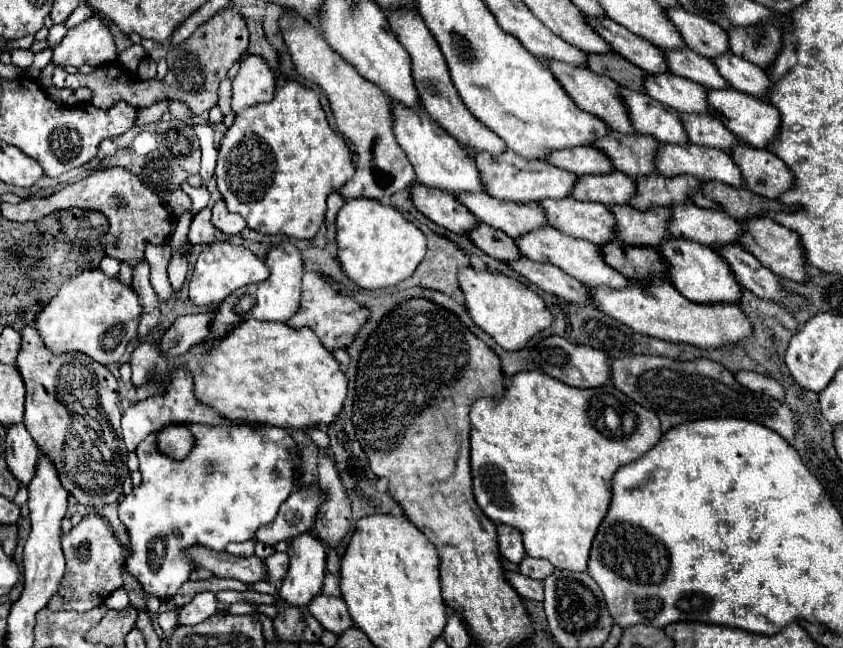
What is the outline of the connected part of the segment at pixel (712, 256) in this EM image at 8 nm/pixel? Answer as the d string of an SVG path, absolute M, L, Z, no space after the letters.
M668 239L668 243L660 249L666 265L670 267L670 283L690 301L700 305L716 305L716 303L732 303L738 305L742 299L742 285L738 285L728 263L708 247L702 247L684 239Z

